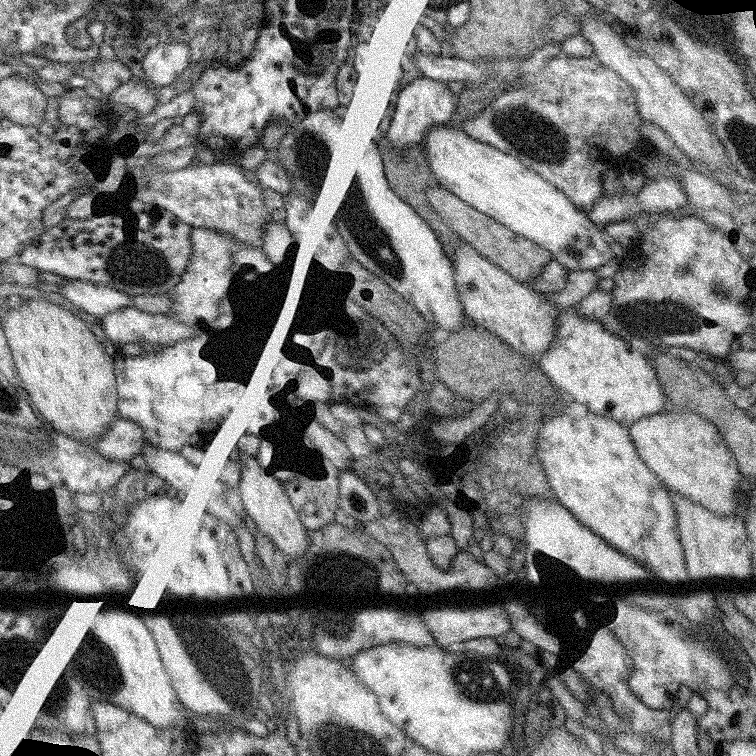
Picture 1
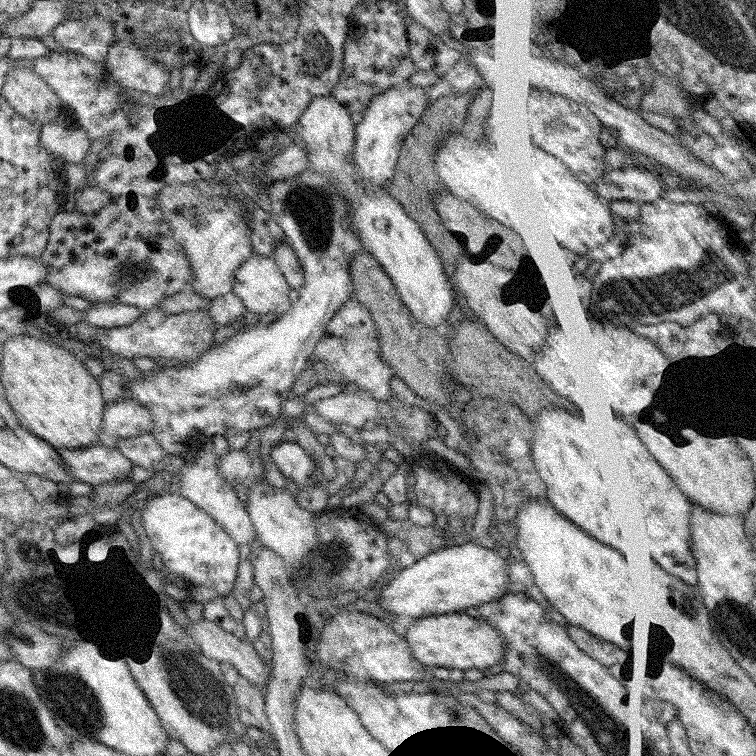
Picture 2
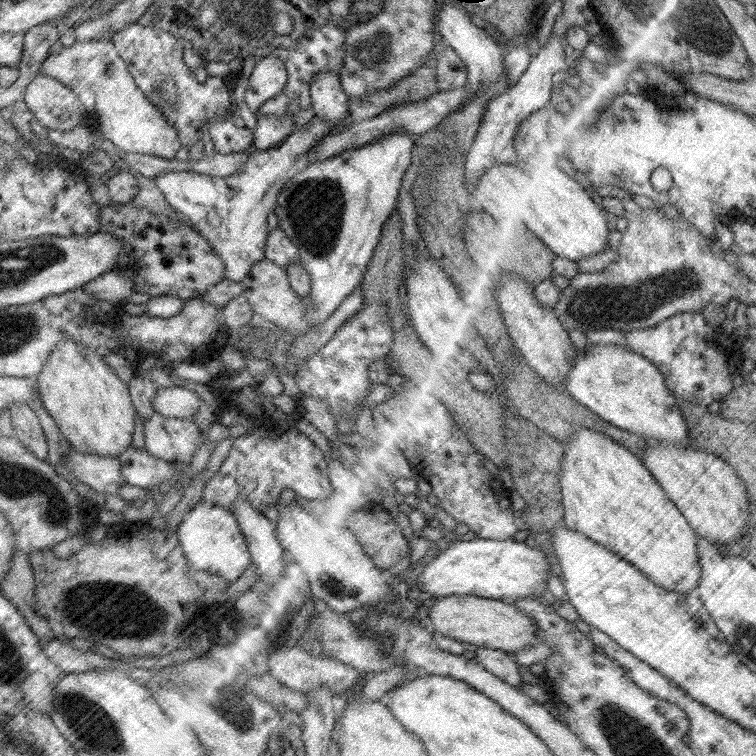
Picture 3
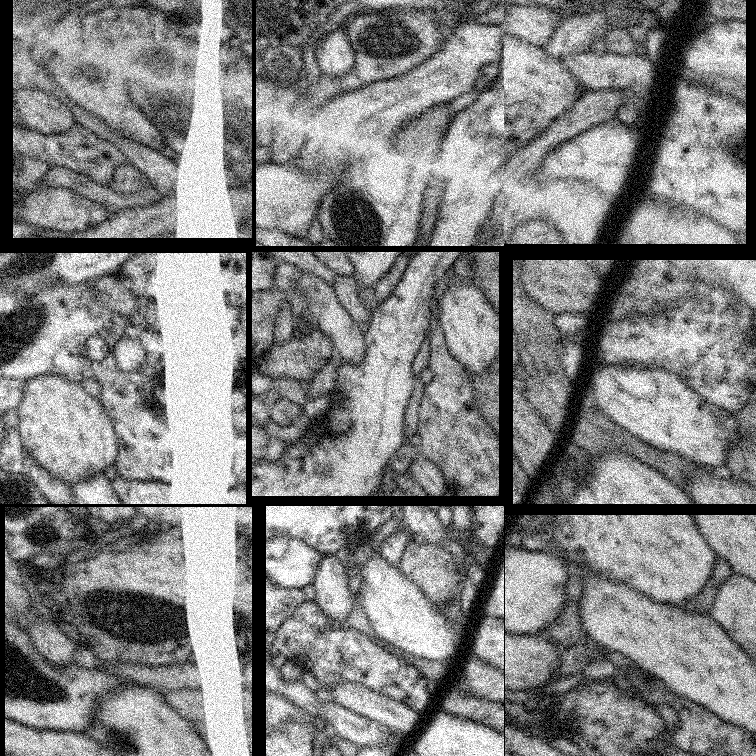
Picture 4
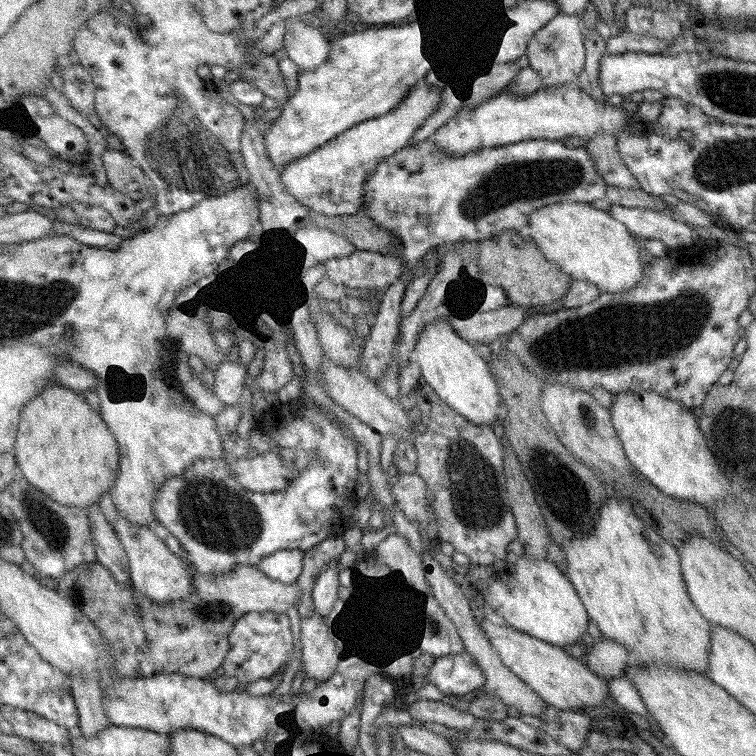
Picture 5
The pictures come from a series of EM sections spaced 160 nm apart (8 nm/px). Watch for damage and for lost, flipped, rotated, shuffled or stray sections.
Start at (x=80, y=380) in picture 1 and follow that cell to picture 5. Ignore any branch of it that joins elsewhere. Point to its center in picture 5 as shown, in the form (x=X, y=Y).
(x=60, y=447)

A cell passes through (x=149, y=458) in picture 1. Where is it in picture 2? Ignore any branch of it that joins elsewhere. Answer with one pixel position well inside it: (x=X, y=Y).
(x=199, y=482)

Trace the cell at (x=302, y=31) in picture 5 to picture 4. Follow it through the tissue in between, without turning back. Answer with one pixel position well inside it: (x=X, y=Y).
(x=334, y=54)

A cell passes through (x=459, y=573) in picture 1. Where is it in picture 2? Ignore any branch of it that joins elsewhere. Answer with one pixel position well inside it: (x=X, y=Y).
(x=421, y=542)

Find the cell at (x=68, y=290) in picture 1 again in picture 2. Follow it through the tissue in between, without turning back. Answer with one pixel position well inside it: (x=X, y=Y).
(x=106, y=315)

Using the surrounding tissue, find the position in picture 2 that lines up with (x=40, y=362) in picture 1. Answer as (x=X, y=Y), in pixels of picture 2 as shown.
(x=24, y=373)

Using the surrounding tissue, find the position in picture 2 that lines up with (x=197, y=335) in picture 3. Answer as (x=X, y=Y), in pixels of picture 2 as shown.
(x=177, y=341)

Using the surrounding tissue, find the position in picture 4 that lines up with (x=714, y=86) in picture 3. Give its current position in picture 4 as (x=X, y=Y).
(x=705, y=76)

